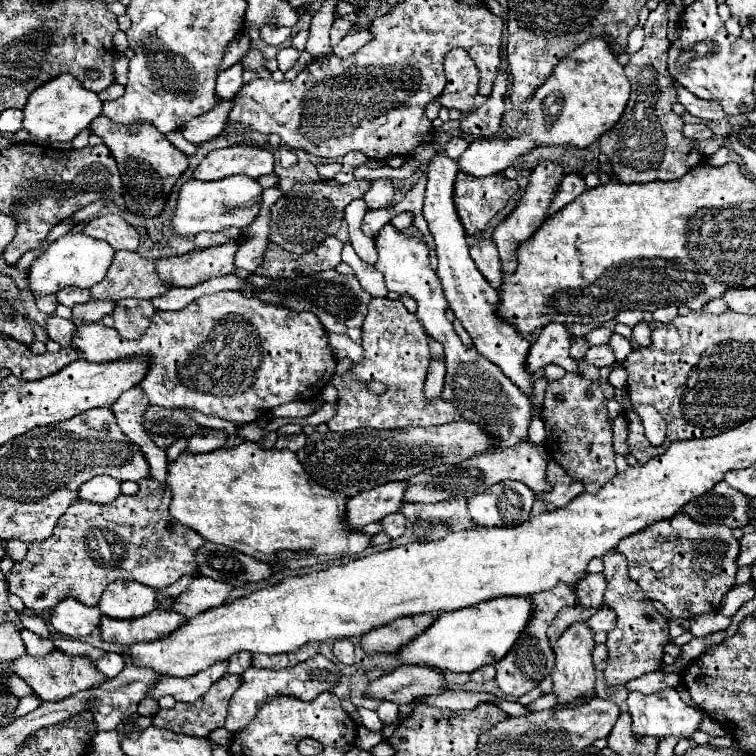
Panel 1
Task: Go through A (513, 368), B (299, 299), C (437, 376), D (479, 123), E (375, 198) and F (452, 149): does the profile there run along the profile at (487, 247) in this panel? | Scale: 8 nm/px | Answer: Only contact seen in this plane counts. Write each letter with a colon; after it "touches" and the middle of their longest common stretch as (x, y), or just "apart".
A: touches (481, 272)
B: apart
C: apart
D: apart
E: apart
F: apart

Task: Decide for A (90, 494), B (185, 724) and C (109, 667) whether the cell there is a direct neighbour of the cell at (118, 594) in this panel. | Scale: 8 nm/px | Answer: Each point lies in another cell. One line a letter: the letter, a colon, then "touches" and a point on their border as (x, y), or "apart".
A: apart
B: apart
C: apart

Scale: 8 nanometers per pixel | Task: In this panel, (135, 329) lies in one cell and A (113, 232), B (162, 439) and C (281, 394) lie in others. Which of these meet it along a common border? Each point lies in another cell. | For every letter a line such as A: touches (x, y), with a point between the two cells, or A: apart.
A: apart
B: apart
C: touches (140, 334)

